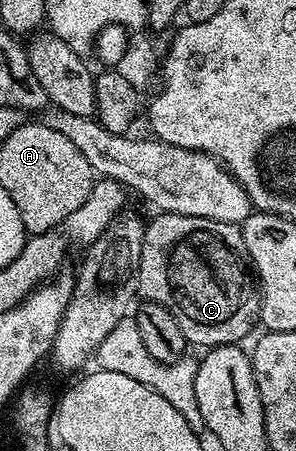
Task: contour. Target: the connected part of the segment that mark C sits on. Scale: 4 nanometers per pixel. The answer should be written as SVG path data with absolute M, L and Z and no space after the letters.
M157 213L154 218L155 219L153 222L150 220L148 224L146 224L145 234L143 235L143 251L139 255L139 267L137 268L138 294L140 294L140 296L144 298L144 300L154 301L155 303L159 303L163 307L167 307L171 311L171 315L175 315L175 323L179 323L179 331L183 331L186 342L188 342L190 346L205 345L204 347L212 347L215 345L237 345L238 343L241 343L241 340L243 340L244 337L252 331L253 324L255 326L258 324L259 318L261 316L261 290L259 288L259 282L255 276L255 270L249 260L249 252L247 251L247 247L243 243L243 235L241 234L240 225L232 225L231 223L219 223L219 219L199 219L195 215L175 215L174 213Z

